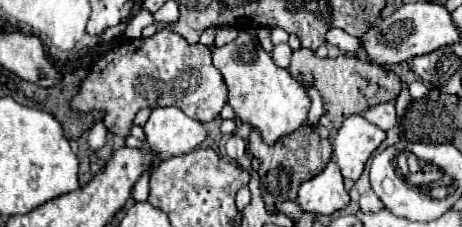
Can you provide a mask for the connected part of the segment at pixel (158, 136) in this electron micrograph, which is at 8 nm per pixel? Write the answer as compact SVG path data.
M166 106L166 108L156 108L152 110L148 122L144 124L144 134L146 134L146 146L150 148L150 152L154 152L154 158L152 162L148 164L148 168L144 170L144 174L138 178L136 186L134 186L134 200L140 202L140 200L146 200L148 198L148 192L150 192L150 186L148 186L148 180L150 180L150 172L160 164L164 162L166 158L172 158L172 156L182 156L182 154L188 154L190 150L196 150L204 140L206 140L206 130L200 122L188 118L182 110L178 110L176 106Z

